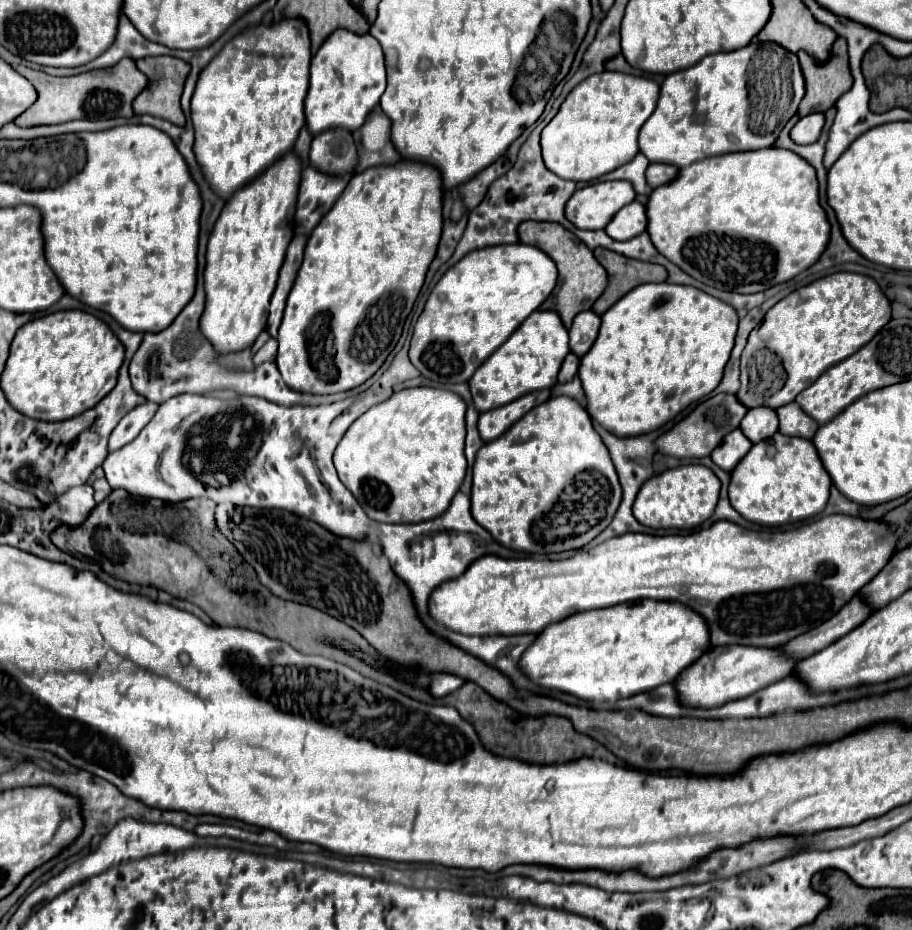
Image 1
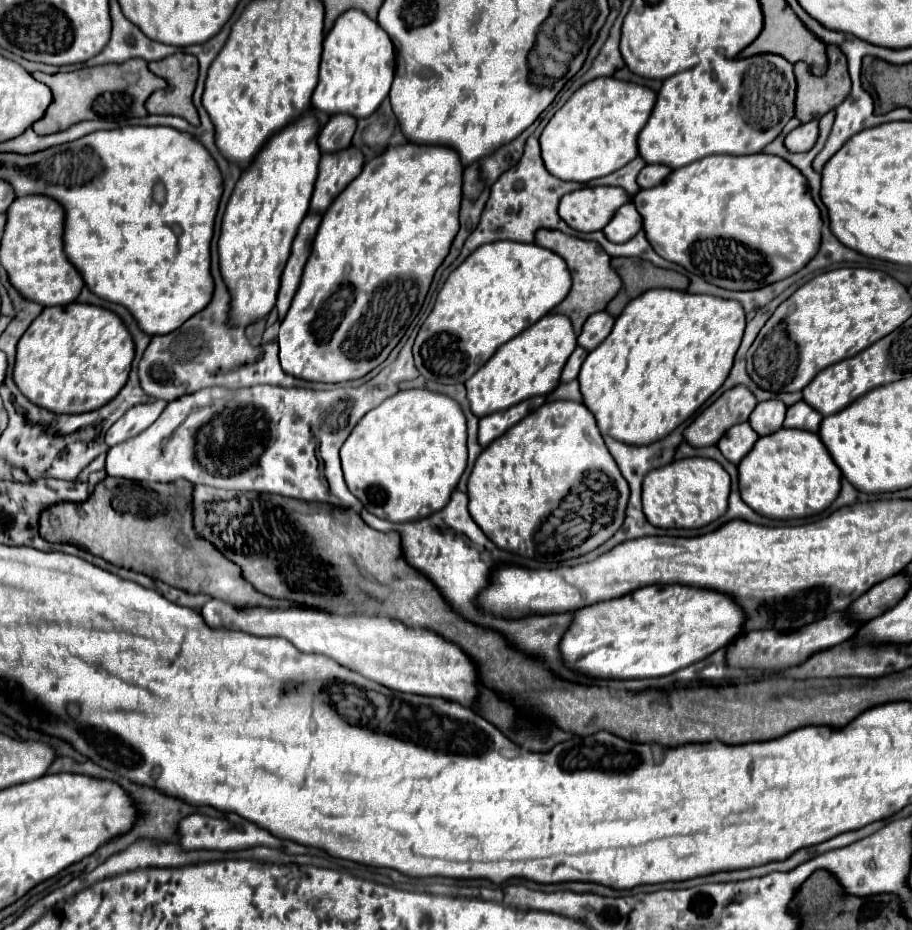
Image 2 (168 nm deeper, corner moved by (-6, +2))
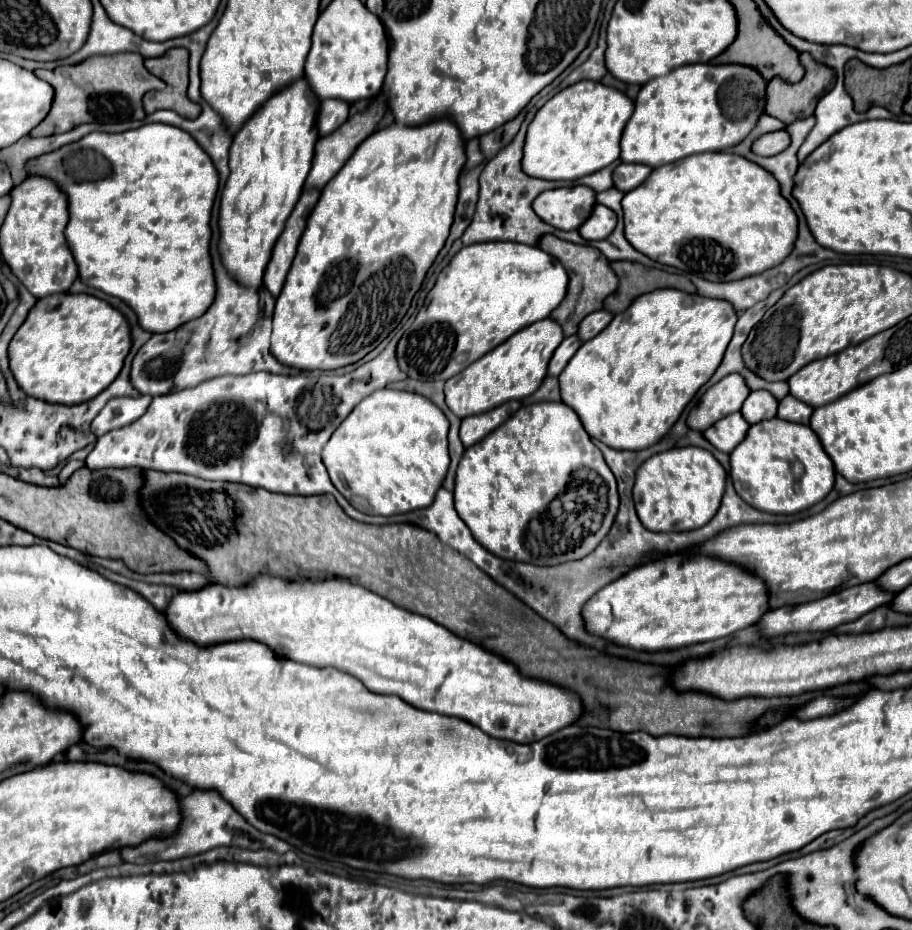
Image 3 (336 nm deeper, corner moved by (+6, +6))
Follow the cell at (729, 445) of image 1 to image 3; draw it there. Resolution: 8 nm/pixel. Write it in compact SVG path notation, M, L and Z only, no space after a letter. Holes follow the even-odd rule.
M732 413L724 419L720 419L716 425L704 431L704 437L724 453L730 453L748 433L750 423L742 417L742 413Z

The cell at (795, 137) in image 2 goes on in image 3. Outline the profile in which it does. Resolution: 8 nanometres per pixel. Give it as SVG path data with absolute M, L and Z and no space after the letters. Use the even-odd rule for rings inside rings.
M774 131L774 133L766 133L760 139L756 139L752 143L752 153L762 155L762 157L772 157L778 155L780 151L784 151L790 145L790 135L786 131Z

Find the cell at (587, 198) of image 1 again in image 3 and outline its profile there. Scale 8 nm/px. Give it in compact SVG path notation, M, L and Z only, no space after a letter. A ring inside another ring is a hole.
M584 185L544 191L532 203L534 213L544 223L564 231L578 229L590 217L592 207L594 207L594 193Z

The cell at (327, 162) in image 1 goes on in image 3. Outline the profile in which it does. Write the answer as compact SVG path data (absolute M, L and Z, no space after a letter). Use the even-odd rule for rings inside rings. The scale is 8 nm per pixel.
M322 101L318 115L318 131L320 135L328 135L338 129L348 119L350 105L346 101Z

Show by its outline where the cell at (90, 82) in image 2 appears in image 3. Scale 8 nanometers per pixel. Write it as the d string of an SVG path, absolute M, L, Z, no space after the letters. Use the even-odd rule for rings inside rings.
M118 53L118 55L96 55L88 57L78 65L56 67L54 71L36 69L40 79L48 81L56 95L48 117L32 129L32 137L48 137L54 133L66 133L84 123L122 123L132 119L144 119L142 97L150 89L164 89L164 81L154 77L144 67L144 57L140 53Z

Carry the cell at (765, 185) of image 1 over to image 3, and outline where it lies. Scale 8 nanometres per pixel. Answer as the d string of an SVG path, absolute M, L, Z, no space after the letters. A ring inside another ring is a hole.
M698 153L698 155L684 157L676 163L668 163L664 167L656 167L642 185L638 185L636 189L632 189L624 195L622 209L624 209L624 235L634 249L638 249L646 257L650 257L662 265L672 265L684 273L692 273L692 275L698 275L708 281L736 281L736 279L748 277L748 275L758 275L766 269L780 265L780 261L784 261L790 255L796 235L798 235L798 217L792 211L790 203L780 195L778 181L768 171L764 171L760 165L748 161L740 155L730 155L730 153Z

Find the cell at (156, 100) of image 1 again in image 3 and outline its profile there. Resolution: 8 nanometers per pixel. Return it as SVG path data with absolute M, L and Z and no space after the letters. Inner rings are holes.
M176 47L166 51L162 57L147 58L146 69L162 79L166 89L146 93L144 109L146 113L154 113L158 109L170 109L178 115L194 119L200 115L200 105L190 101L186 95L188 89L188 49Z

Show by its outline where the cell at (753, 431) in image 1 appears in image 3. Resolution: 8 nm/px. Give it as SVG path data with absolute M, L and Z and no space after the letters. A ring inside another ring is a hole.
M752 391L742 405L742 415L750 425L776 417L778 401L770 391Z

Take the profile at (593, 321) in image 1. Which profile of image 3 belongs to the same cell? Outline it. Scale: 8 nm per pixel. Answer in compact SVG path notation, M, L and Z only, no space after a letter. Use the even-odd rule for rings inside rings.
M594 311L590 313L582 323L580 323L580 329L578 329L578 337L582 341L588 341L592 337L596 337L604 327L608 327L608 323L612 321L612 313L610 311Z

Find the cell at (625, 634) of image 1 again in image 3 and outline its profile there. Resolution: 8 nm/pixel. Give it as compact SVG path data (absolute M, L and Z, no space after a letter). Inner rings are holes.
M670 555L636 567L632 573L618 577L616 583L608 583L586 603L584 619L590 633L606 637L618 645L642 651L662 651L726 637L758 623L768 609L766 583L748 569L708 555Z

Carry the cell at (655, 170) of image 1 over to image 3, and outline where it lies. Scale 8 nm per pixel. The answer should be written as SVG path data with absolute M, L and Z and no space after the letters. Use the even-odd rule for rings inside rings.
M620 163L614 173L612 173L612 181L614 187L622 193L628 193L632 189L636 189L636 185L644 183L644 179L650 175L650 167L646 165L632 165L632 163Z

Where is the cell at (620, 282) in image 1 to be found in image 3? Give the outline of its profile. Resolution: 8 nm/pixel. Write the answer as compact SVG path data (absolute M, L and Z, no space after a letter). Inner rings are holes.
M614 261L612 269L618 275L620 285L618 285L618 291L604 301L604 309L608 309L614 315L618 311L612 307L620 307L624 311L636 297L654 289L676 287L688 293L696 293L696 287L692 285L692 281L682 275L672 275L660 269L650 269L640 263L630 263L630 261Z

